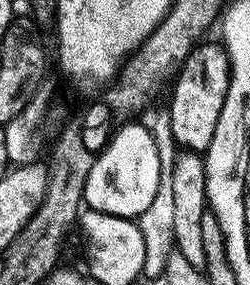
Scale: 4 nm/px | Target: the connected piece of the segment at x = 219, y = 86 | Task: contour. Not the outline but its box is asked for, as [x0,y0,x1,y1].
[170,43,231,155]

